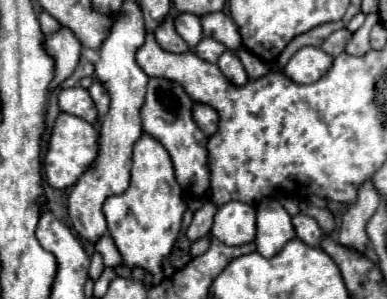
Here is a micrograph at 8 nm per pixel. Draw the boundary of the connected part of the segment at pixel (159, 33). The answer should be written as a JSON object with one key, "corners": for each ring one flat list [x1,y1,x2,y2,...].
{"corners":[[165,17,165,21,161,21,161,25,157,25,155,39,157,39,157,43,165,51,171,51,171,53,185,53,185,51,189,51,187,43,177,35,171,17]]}

